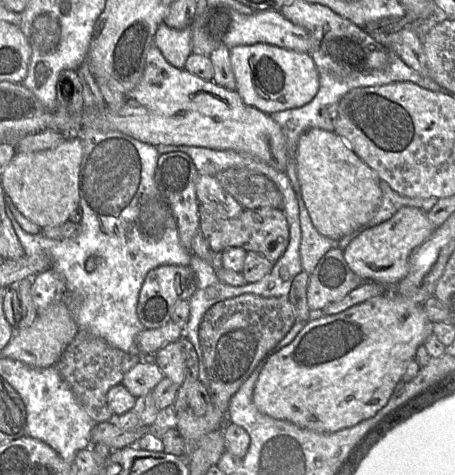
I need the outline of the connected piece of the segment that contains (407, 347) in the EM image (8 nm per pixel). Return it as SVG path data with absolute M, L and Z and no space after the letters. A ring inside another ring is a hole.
M393 291L336 314L314 317L288 345L268 359L255 384L253 402L260 412L274 419L319 433L333 433L354 426L386 405L418 346L432 333L431 324L421 304Z

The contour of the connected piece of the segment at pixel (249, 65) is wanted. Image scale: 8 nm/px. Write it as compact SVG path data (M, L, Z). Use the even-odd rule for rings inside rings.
M266 43L238 45L230 48L230 62L242 100L266 114L301 107L319 90L319 72L309 53Z

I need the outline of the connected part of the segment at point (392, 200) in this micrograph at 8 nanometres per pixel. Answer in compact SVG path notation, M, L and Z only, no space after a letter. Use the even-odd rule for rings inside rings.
M380 181L382 198L380 205L366 227L372 227L390 219L402 207L415 207L428 212L437 202L436 197L412 198L393 190L385 181Z

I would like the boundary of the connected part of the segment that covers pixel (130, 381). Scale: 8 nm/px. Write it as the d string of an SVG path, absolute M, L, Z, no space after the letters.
M144 357L144 362L138 362L125 374L121 384L136 398L152 393L152 390L164 378L159 366L151 357Z

